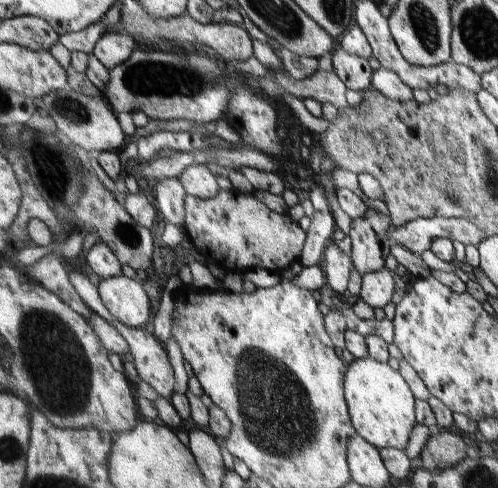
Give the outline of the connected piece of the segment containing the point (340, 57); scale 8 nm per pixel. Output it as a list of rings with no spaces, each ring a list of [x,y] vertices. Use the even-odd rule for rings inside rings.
[[[337,46],[332,61],[334,70],[349,89],[357,92],[371,90],[375,70],[371,66],[370,59],[349,54],[348,50]]]

